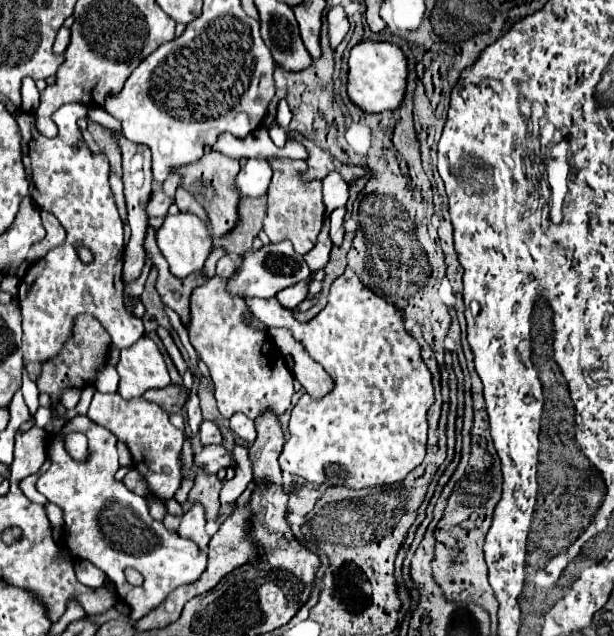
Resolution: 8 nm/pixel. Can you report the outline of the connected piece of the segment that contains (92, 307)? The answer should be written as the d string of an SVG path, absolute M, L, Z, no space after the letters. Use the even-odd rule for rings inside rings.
M79 103L60 107L52 115L58 128L58 134L54 139L46 139L38 133L34 124L34 114L30 117L28 113L20 113L18 117L22 145L30 145L30 149L24 151L26 173L44 199L38 201L38 207L56 215L66 231L64 244L48 252L42 259L42 267L36 279L32 281L28 293L22 293L18 297L24 319L22 351L26 361L44 363L52 359L62 349L64 341L70 337L72 323L78 313L88 313L96 317L108 329L112 345L118 349L130 347L144 335L142 321L132 317L132 313L124 309L124 231L108 183L108 159L106 155L94 155L88 149L76 125L76 121L87 117L87 113L88 107ZM74 243L84 243L92 251L94 261L84 265L74 251Z

